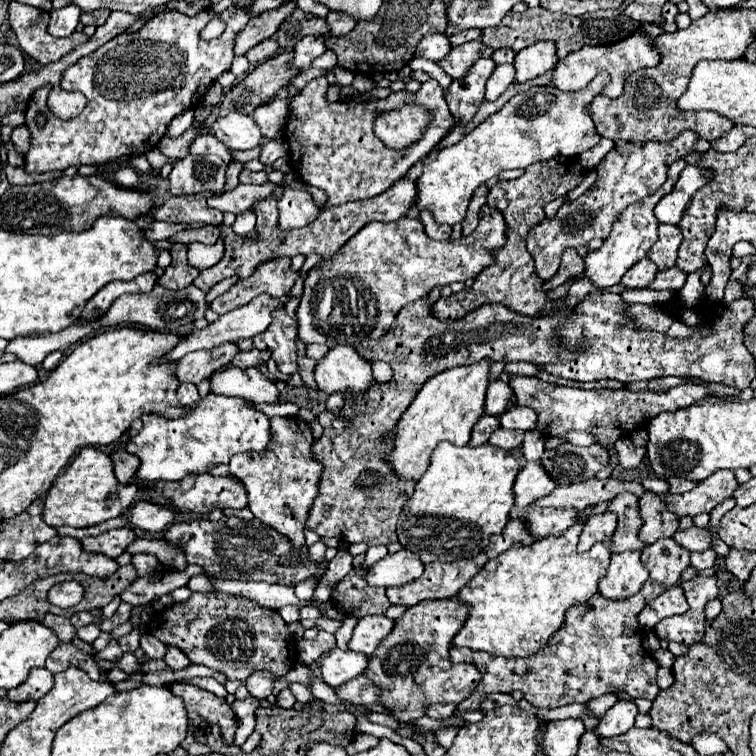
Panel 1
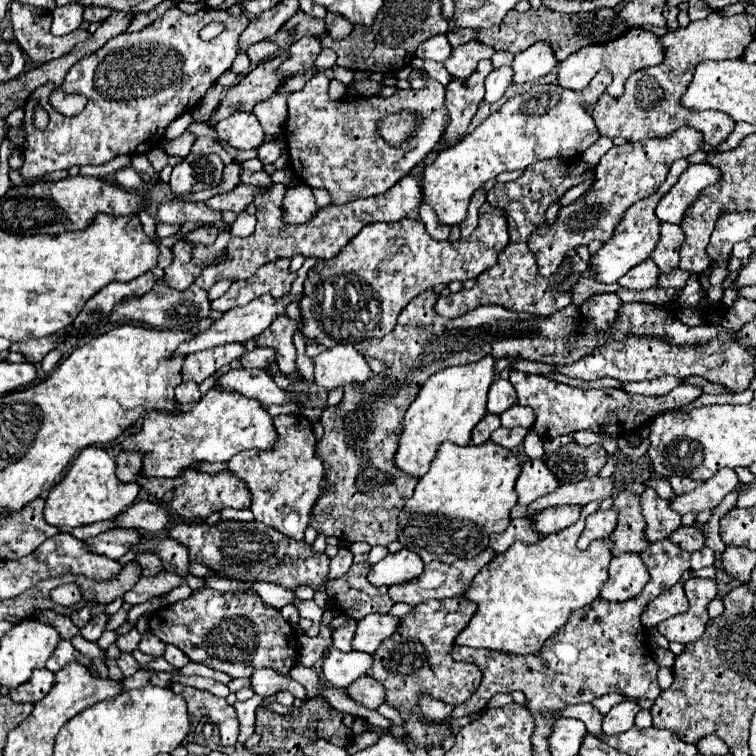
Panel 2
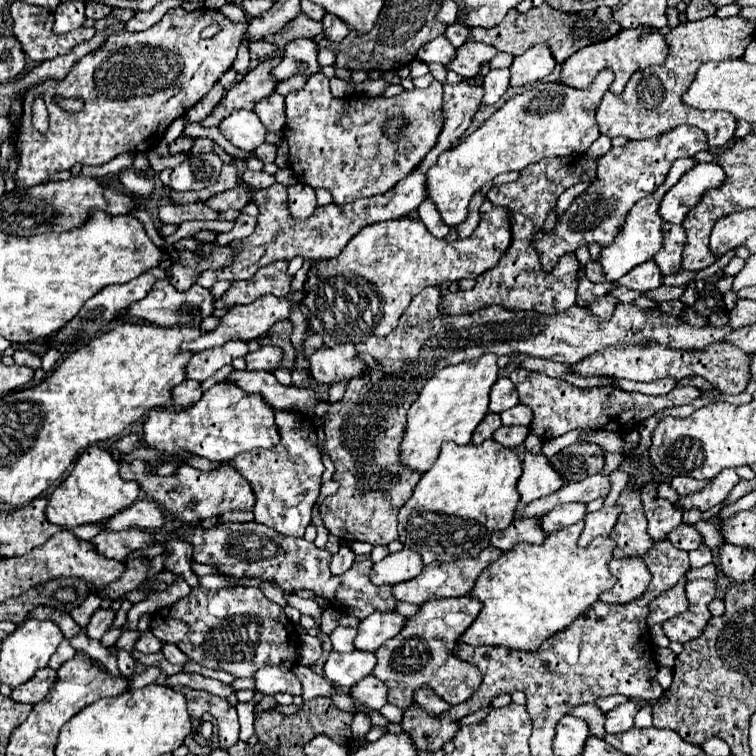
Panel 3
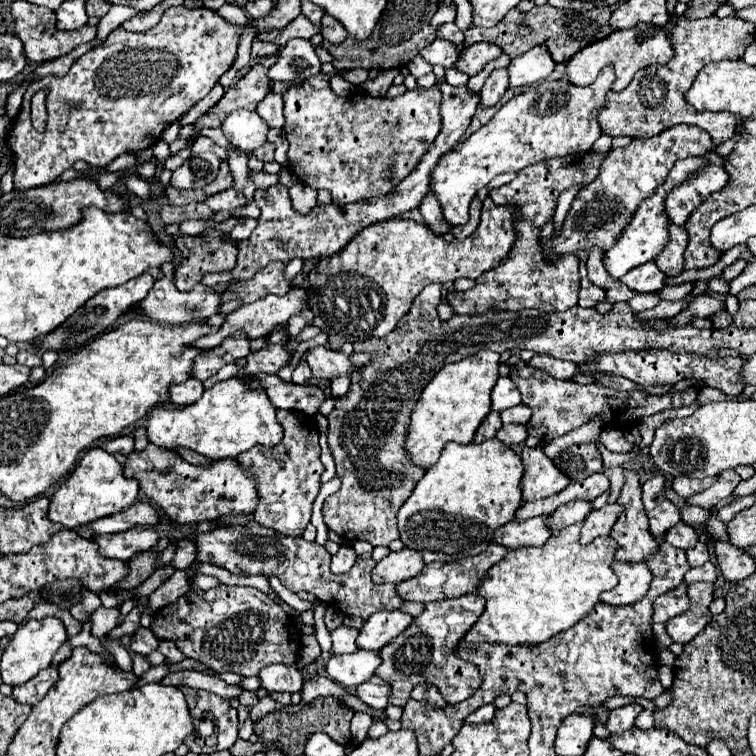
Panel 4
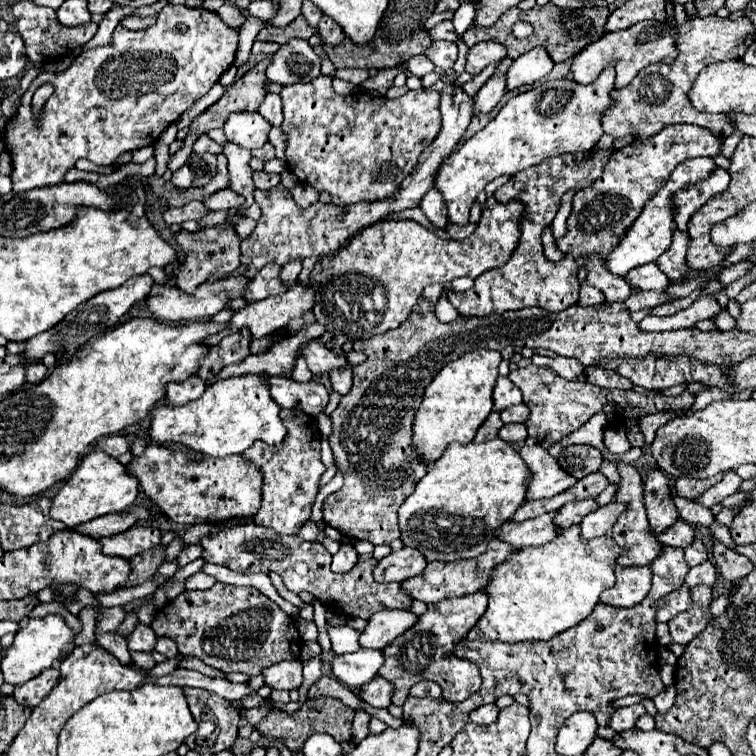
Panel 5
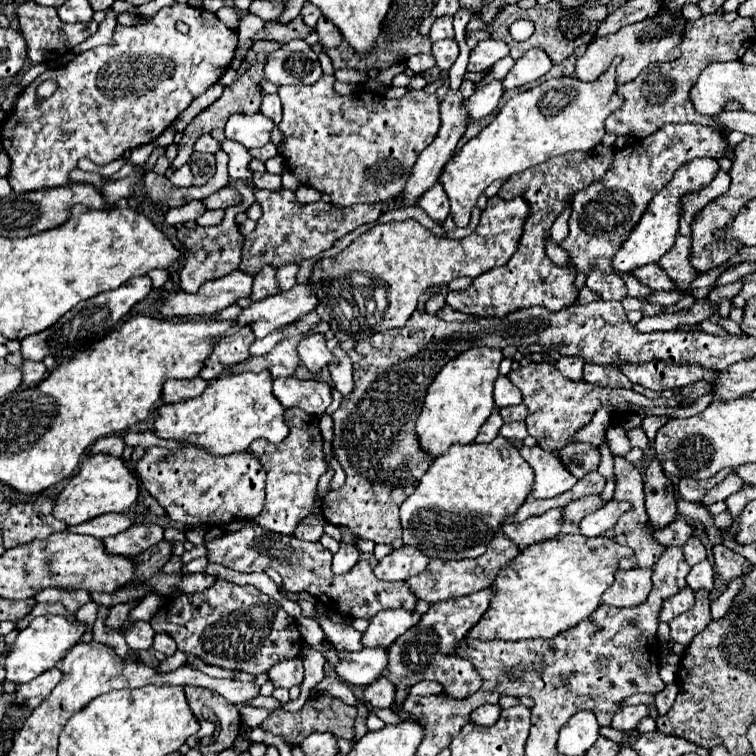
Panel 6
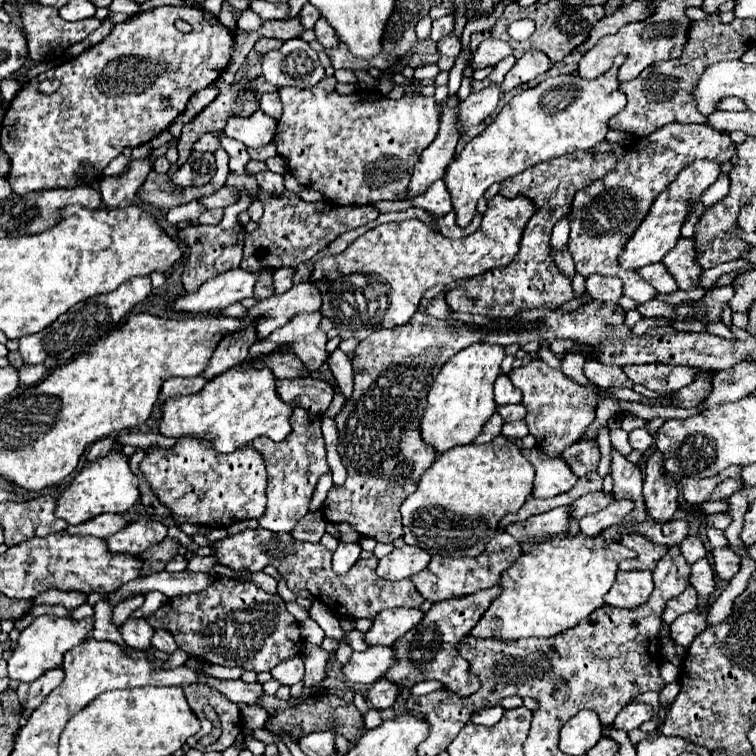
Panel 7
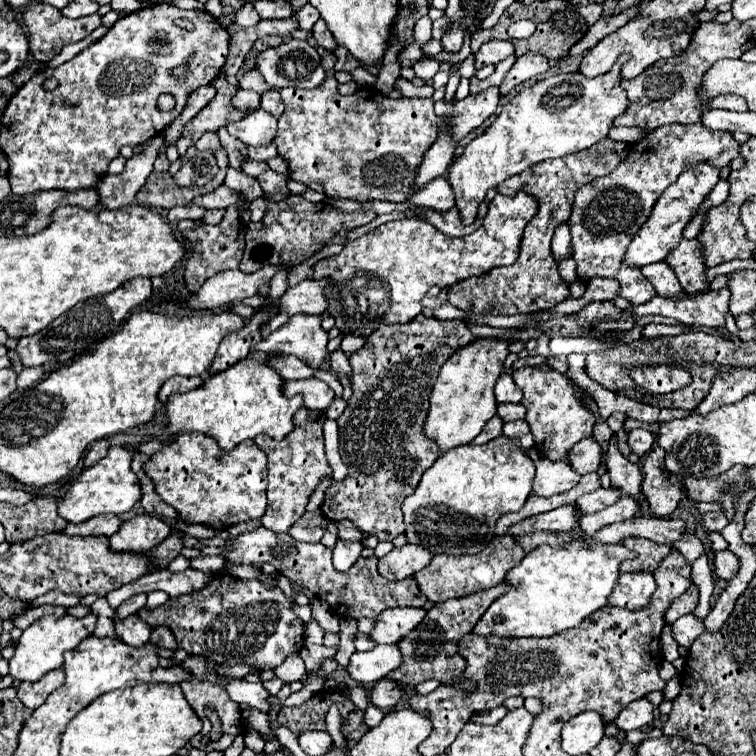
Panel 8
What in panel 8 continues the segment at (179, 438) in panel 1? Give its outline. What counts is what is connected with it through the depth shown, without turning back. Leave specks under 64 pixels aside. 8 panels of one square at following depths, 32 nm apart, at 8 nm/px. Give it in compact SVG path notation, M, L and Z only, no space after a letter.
M254 352L226 372L210 376L198 390L170 396L166 404L164 434L200 432L212 436L222 450L232 450L244 440L254 440L258 434L282 440L294 428L292 416L302 408L302 398L300 394L294 398L282 396L282 380L268 366L268 358L270 356L264 352Z

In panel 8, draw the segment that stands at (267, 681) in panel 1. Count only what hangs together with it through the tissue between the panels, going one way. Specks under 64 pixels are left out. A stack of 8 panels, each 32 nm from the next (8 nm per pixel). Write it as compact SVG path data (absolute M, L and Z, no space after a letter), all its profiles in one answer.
M300 654L288 656L288 660L284 660L284 664L274 668L276 678L280 678L284 684L292 684L298 680L304 680L306 668L304 668L304 660L300 658Z

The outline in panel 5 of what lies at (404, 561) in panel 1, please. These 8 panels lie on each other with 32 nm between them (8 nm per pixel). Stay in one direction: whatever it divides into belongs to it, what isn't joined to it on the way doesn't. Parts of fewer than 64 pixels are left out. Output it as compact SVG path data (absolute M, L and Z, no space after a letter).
M402 548L382 558L374 568L376 582L404 582L426 568L424 556L416 548Z

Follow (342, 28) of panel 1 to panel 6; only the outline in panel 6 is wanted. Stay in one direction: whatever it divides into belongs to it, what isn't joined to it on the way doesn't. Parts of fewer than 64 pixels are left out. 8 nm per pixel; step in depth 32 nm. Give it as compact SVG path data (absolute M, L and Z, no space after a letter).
M324 16L316 24L316 34L320 36L320 44L322 46L328 46L328 48L336 48L344 40L340 36L340 32L336 32L336 26L328 18L324 18Z

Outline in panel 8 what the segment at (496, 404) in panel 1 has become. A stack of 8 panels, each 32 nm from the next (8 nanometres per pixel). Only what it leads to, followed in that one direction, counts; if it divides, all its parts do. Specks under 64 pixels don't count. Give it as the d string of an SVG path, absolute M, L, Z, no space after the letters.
M506 372L498 378L494 392L496 392L496 402L498 402L498 404L522 402L522 392L520 392L520 388L512 382L510 374L506 374Z

